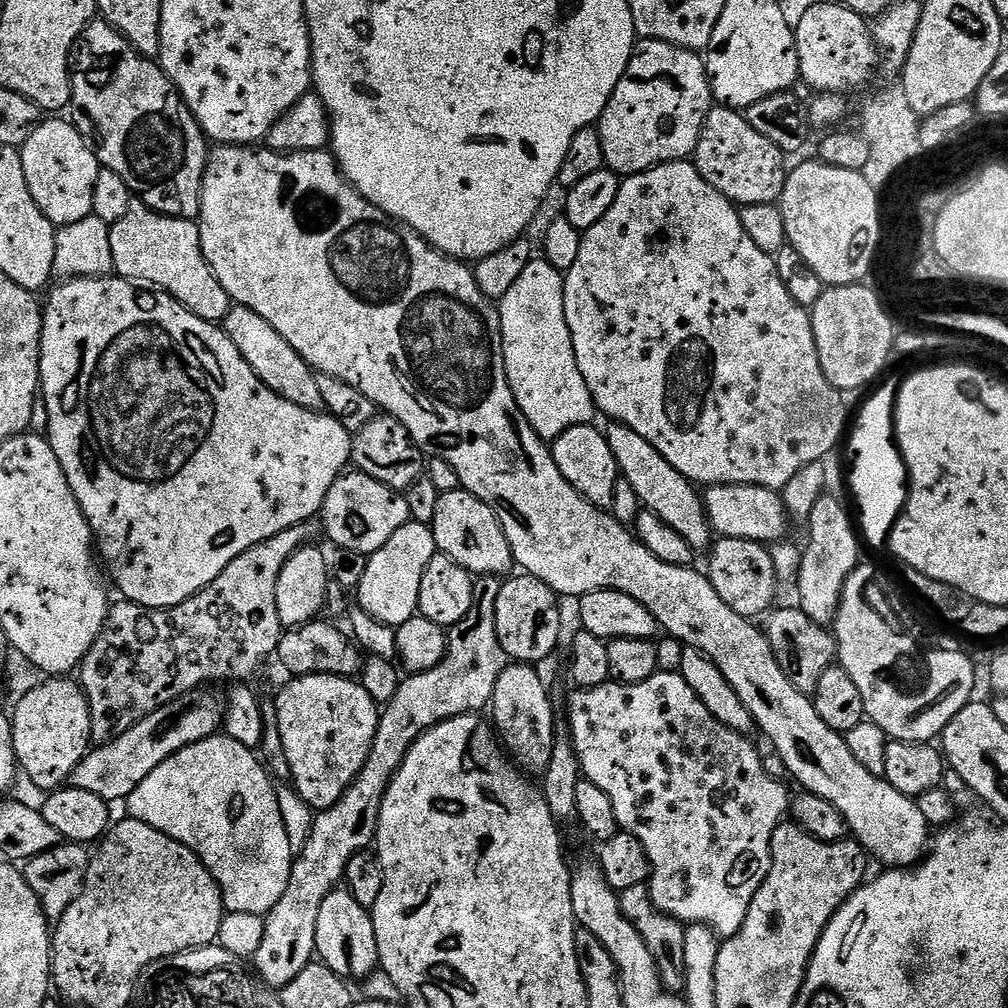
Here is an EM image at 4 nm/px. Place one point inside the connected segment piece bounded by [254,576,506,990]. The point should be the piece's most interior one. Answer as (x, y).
(464, 681)

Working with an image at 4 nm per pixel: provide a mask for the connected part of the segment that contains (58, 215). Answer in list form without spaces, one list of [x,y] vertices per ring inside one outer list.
[[[48,118],[37,124],[28,141],[19,149],[22,170],[26,170],[26,186],[30,186],[30,194],[42,210],[42,214],[46,214],[48,221],[57,226],[82,222],[82,218],[92,215],[94,182],[98,182],[98,174],[102,167],[96,158],[93,145],[84,141],[83,134],[74,125],[60,119],[64,118]]]

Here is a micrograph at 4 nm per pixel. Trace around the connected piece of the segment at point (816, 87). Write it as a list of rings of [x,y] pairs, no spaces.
[[[834,2],[828,4],[812,4],[800,16],[800,21],[795,21],[794,31],[796,33],[796,49],[798,50],[798,66],[800,67],[800,80],[804,81],[812,88],[816,94],[849,94],[848,92],[856,92],[859,88],[864,88],[872,80],[876,68],[878,72],[878,49],[874,39],[873,29],[870,27],[869,21],[864,20],[858,14],[854,14],[854,10],[846,10],[846,6],[838,6]]]

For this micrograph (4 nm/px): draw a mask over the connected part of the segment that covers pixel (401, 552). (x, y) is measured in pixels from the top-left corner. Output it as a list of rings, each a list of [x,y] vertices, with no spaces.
[[[409,522],[394,530],[390,542],[368,557],[366,574],[362,574],[362,582],[354,589],[354,596],[360,599],[359,608],[389,628],[402,626],[402,622],[417,615],[422,574],[426,574],[426,566],[437,554],[436,539],[429,525]]]

